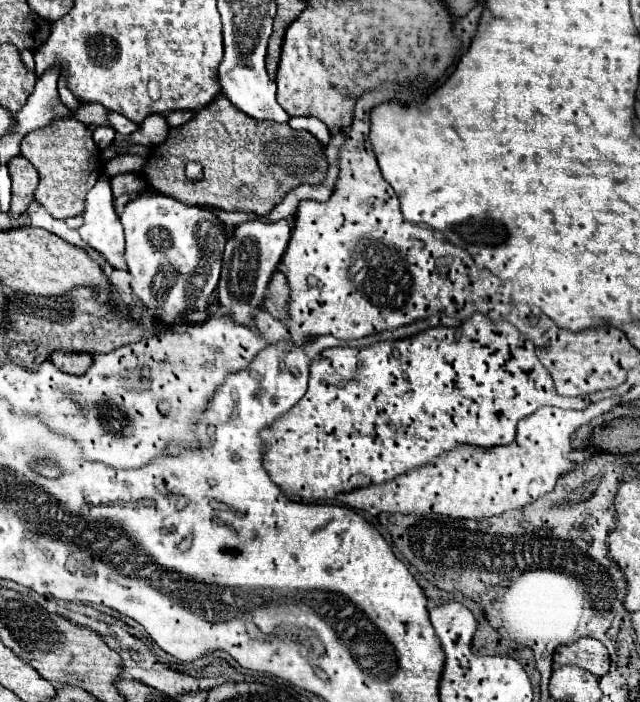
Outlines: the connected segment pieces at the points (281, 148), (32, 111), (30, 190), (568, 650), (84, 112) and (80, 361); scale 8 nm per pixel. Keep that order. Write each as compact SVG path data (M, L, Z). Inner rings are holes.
M217 95L217 99L207 107L203 107L191 121L171 129L163 145L157 145L149 151L145 177L151 183L151 187L187 205L217 207L223 211L249 211L259 217L267 217L273 211L273 207L277 207L285 199L285 195L291 189L303 183L307 185L323 183L327 177L327 167L329 163L327 163L325 147L309 131L293 131L287 123L249 119L247 115L241 115L241 111L237 111L229 103L229 99ZM191 161L203 167L203 179L197 183L191 183L185 177L185 165Z
M55 69L47 71L45 77L37 79L35 91L27 99L25 107L19 113L13 115L13 117L19 119L17 133L25 133L27 135L33 129L49 125L53 119L73 117L73 111L67 109L61 103L61 99L59 99L57 81L59 81L59 73Z
M15 157L9 161L9 175L13 179L13 199L11 199L9 215L11 219L17 219L23 213L27 213L29 205L35 201L39 175L25 157Z
M581 637L571 645L557 647L553 661L559 665L577 665L581 669L587 669L595 677L607 675L611 665L607 647L593 637Z
M81 105L75 111L75 119L79 119L85 125L105 125L105 127L111 127L109 119L107 119L107 111L101 105Z
M53 353L51 355L51 363L61 369L63 373L69 373L69 375L85 375L87 369L91 367L93 359L89 353Z

